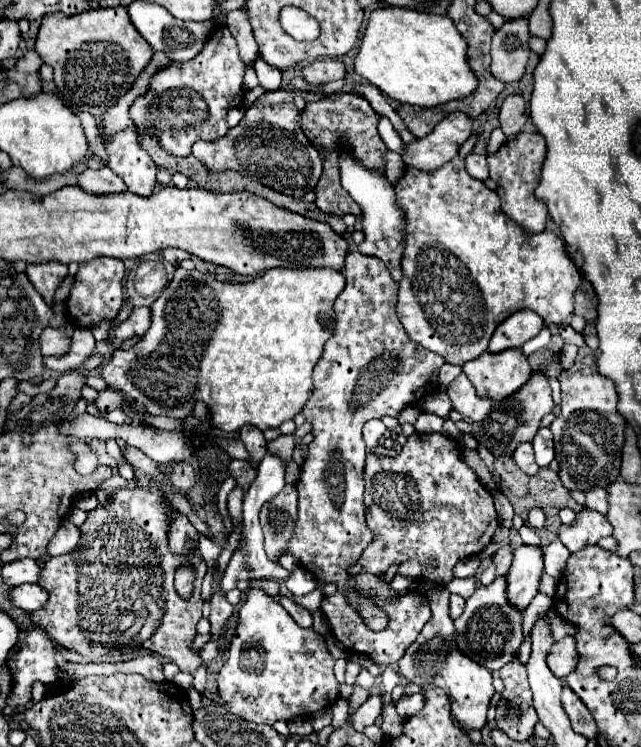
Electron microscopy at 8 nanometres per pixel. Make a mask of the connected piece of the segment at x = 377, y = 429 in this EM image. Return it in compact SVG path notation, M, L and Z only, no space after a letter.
M371 419L365 427L363 427L363 441L367 443L367 449L371 451L373 447L377 447L381 435L385 433L385 425L381 423L381 419Z

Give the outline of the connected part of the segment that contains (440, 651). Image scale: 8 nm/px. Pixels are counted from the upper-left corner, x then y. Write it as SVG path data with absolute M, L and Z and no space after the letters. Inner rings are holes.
M435 587L429 591L429 605L431 605L431 619L425 623L423 631L419 633L417 641L409 645L407 653L399 659L399 673L405 681L417 683L423 689L441 687L451 701L451 715L459 723L463 731L477 729L481 731L487 723L487 707L493 697L493 677L489 669L477 665L469 657L465 657L455 647L455 625L449 617L449 591L445 587Z

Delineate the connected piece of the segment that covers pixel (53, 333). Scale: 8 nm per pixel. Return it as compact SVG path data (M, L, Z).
M45 329L41 333L41 353L45 353L45 357L61 357L69 351L69 347L71 337L61 329Z

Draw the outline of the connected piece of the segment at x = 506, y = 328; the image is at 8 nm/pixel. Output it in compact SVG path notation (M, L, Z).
M529 309L525 311L517 311L513 313L513 317L509 317L509 321L503 321L497 327L497 333L493 333L491 343L489 343L489 353L501 353L505 349L515 349L521 347L525 341L533 339L543 327L541 317L537 317L537 313L529 313Z

